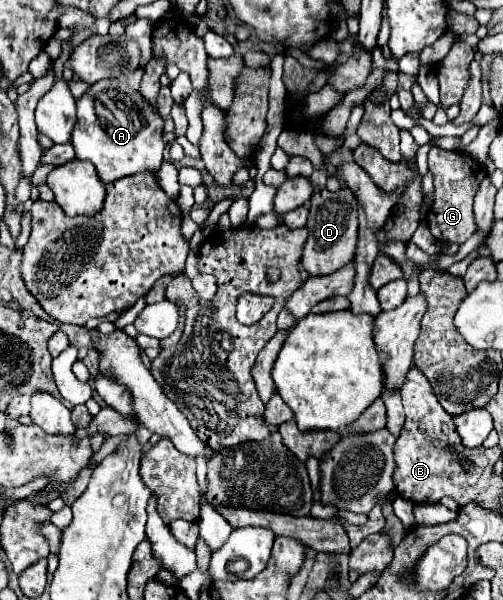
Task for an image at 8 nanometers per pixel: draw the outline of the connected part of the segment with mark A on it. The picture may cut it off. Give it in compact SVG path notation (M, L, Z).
M105 79L77 99L77 123L71 135L75 157L81 161L91 161L95 165L101 183L111 183L137 173L157 173L163 159L163 127L165 121L161 113L141 97L139 91L119 83L115 79Z

